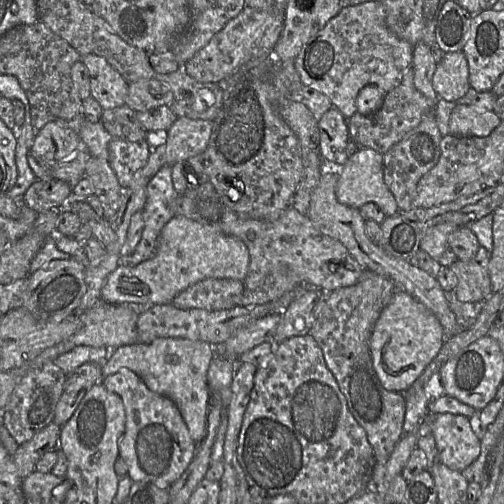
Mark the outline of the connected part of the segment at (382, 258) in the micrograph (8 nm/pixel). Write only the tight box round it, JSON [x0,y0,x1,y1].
[307,160,464,338]

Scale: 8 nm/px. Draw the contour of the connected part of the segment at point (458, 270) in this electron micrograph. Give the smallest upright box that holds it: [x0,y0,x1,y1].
[449,246,492,302]

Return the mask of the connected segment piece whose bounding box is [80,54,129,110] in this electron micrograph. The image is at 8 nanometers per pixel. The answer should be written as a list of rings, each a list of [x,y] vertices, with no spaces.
[[[86,54],[80,59],[90,74],[91,96],[103,110],[122,106],[126,102],[129,83],[105,58]]]

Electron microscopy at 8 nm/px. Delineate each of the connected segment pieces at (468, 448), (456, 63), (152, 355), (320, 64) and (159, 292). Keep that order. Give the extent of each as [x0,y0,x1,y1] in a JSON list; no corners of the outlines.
[[428,413,480,472],[433,51,470,102],[102,338,213,443],[294,1,414,119],[101,215,249,307]]

